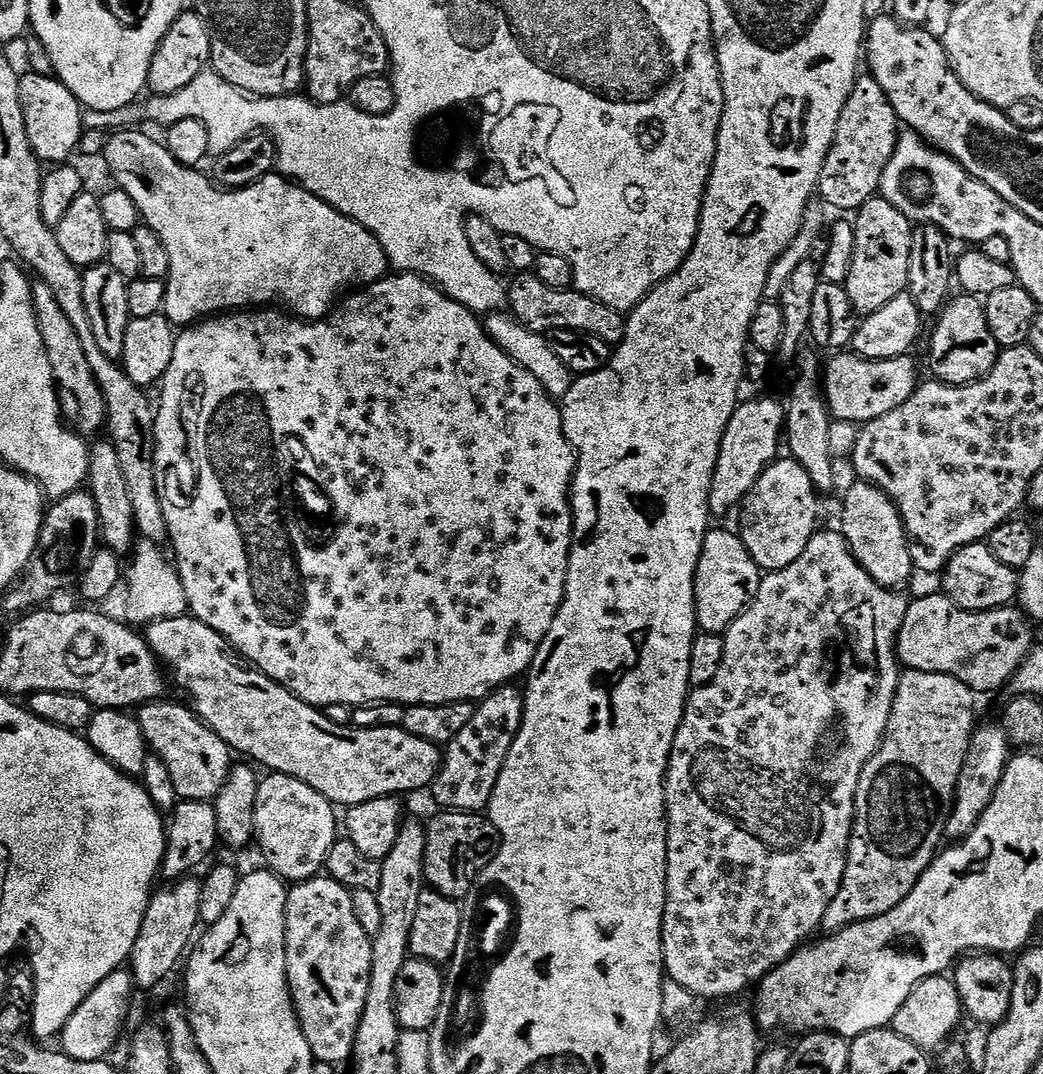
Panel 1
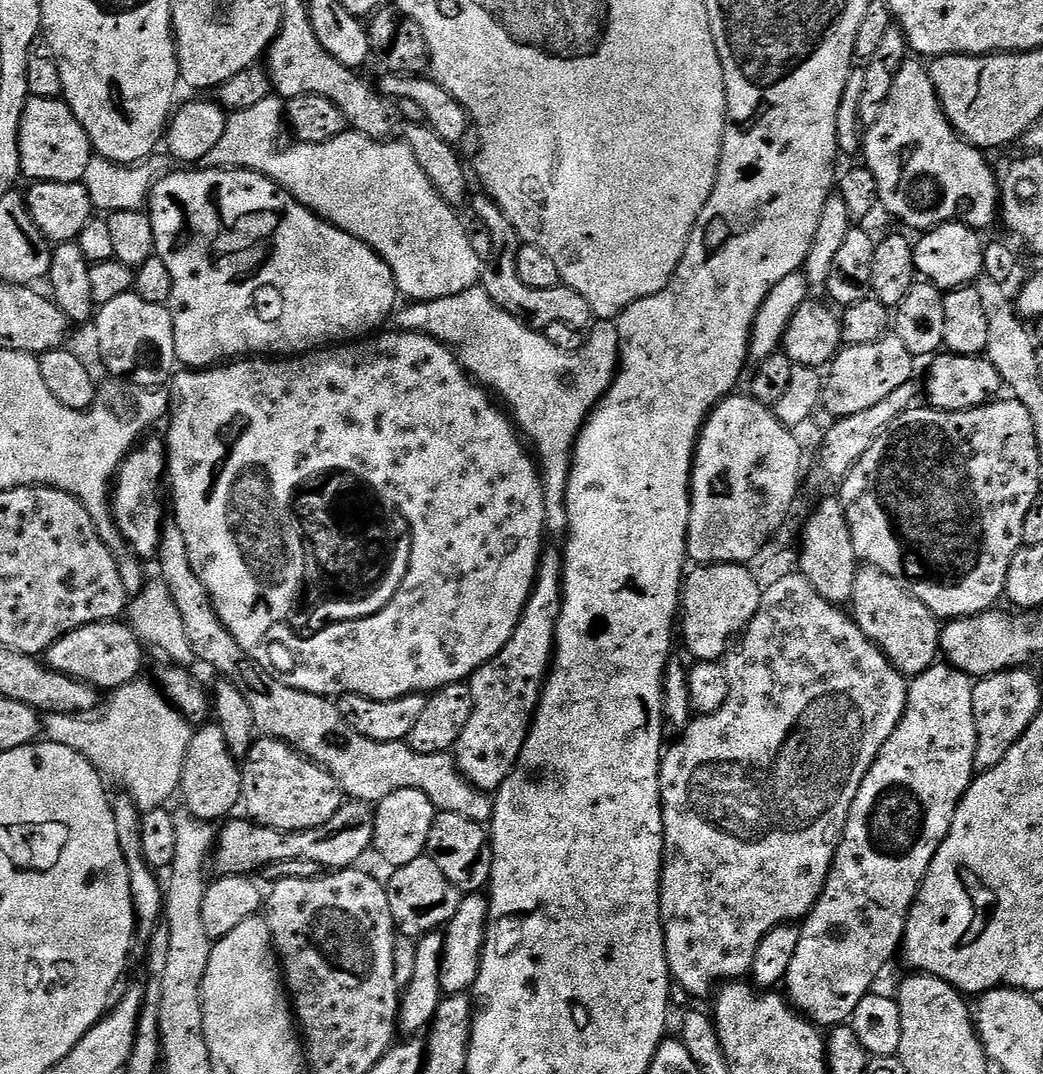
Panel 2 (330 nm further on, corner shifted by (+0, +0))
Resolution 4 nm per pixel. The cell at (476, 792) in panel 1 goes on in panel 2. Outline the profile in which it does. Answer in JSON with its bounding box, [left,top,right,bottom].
[454,550,564,794]

